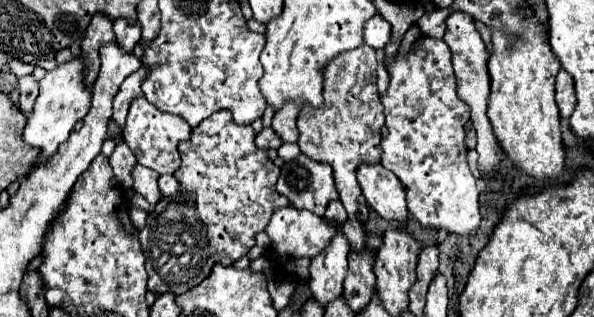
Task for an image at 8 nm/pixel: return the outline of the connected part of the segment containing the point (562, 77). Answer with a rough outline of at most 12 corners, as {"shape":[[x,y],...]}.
{"shape":[[559,69],[555,99],[561,117],[575,111],[573,79]]}

